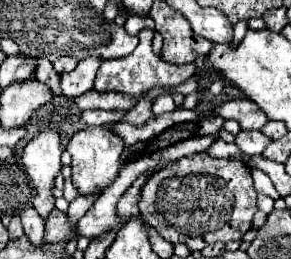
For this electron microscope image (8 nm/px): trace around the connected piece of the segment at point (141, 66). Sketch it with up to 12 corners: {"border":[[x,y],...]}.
{"border":[[152,29],[138,47],[102,61],[94,89],[136,99],[122,123],[152,117],[152,89],[172,89],[196,73],[152,51]]}

